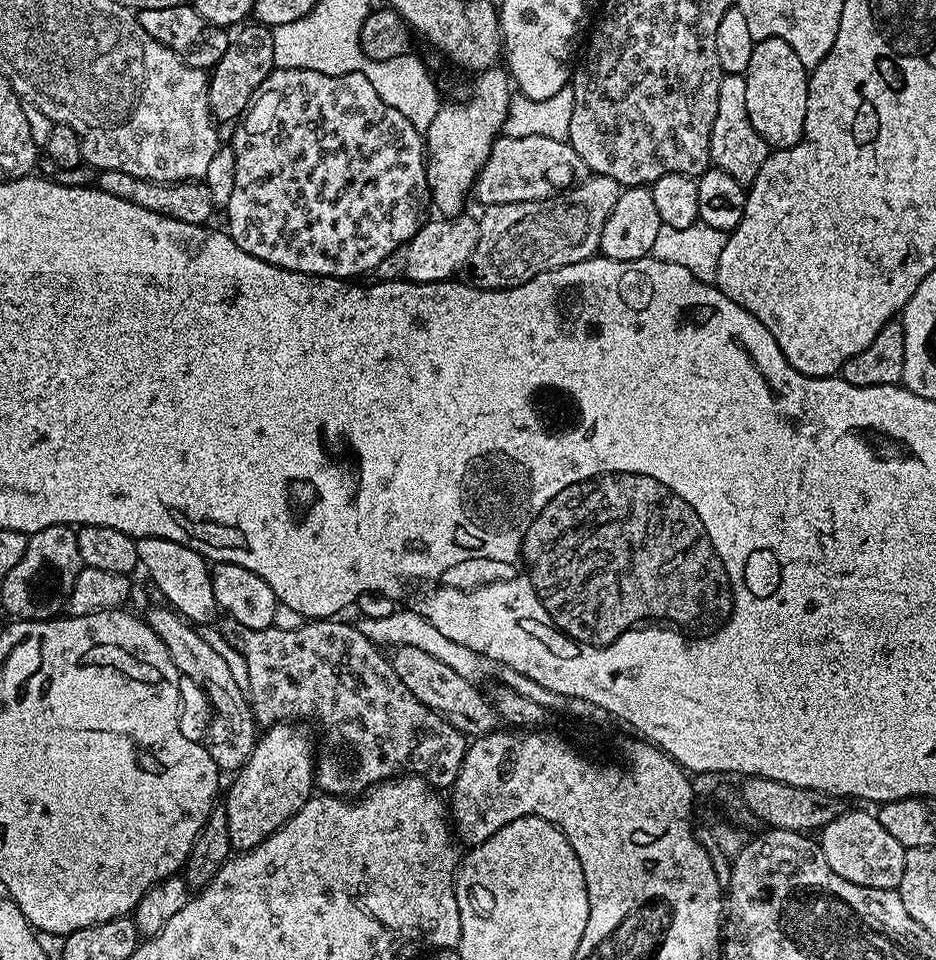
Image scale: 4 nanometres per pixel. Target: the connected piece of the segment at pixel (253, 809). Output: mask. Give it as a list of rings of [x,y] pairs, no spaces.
[[[296,722],[271,725],[265,731],[268,733],[265,736],[263,733],[257,739],[243,768],[231,777],[232,785],[229,788],[227,785],[222,807],[226,810],[233,849],[247,850],[268,840],[270,834],[289,823],[293,816],[299,816],[302,806],[306,806],[306,802],[313,796],[316,762],[314,740],[308,737],[307,730],[307,727]]]

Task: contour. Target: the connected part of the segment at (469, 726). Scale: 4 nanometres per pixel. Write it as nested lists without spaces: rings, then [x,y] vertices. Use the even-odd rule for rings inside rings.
[[[401,644],[393,652],[396,653],[391,653],[390,659],[394,674],[402,678],[406,690],[410,690],[418,702],[440,713],[446,722],[450,722],[450,726],[464,733],[465,737],[475,738],[497,731],[498,715],[493,708],[493,701],[488,696],[484,697],[473,681],[462,678],[462,674],[450,670],[446,662],[438,662],[438,658],[426,654],[426,650],[418,650],[418,646]]]

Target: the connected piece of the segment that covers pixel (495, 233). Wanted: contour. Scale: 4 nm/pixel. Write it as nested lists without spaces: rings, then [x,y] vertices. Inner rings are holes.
[[[592,174],[589,175],[588,179],[579,181],[575,188],[570,188],[567,192],[561,192],[559,196],[549,196],[547,200],[539,200],[538,202],[506,202],[505,204],[487,205],[487,207],[483,209],[484,213],[478,216],[480,233],[478,234],[478,242],[474,246],[474,252],[470,261],[470,269],[472,268],[472,276],[470,276],[471,283],[475,284],[477,288],[486,288],[489,292],[496,292],[500,288],[522,286],[526,282],[530,282],[530,278],[534,278],[546,270],[558,270],[562,266],[574,266],[574,262],[589,260],[589,258],[599,253],[602,226],[606,226],[606,218],[610,218],[610,214],[618,202],[621,191],[622,185],[614,182],[614,178]]]

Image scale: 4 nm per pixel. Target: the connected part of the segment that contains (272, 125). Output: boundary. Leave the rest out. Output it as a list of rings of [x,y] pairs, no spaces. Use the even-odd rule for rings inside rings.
[[[275,67],[266,78],[266,82],[262,82],[259,92],[248,106],[248,111],[240,117],[235,128],[236,133],[230,140],[236,159],[234,190],[230,194],[230,202],[226,205],[226,212],[228,212],[226,231],[239,248],[246,250],[248,256],[286,270],[308,272],[312,276],[360,278],[363,272],[372,274],[383,259],[392,252],[401,251],[408,241],[414,238],[414,234],[429,215],[427,212],[430,212],[430,193],[425,137],[417,128],[410,126],[409,120],[403,114],[398,114],[394,106],[386,106],[386,102],[378,98],[378,90],[374,90],[366,74],[351,72],[331,76],[330,74],[318,74],[318,70]]]

